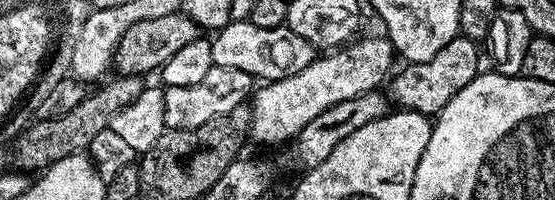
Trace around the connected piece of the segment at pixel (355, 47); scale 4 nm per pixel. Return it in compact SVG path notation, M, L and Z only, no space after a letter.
M386 35L367 36L364 40L358 40L330 54L320 55L312 64L305 66L301 74L264 83L260 87L263 89L260 92L258 89L249 100L250 139L255 139L259 144L282 145L284 142L290 142L308 122L317 118L317 114L329 110L329 106L345 102L345 98L357 98L357 94L362 92L376 91L382 85L379 83L388 79L387 71L391 68L391 59L396 59L397 53Z

